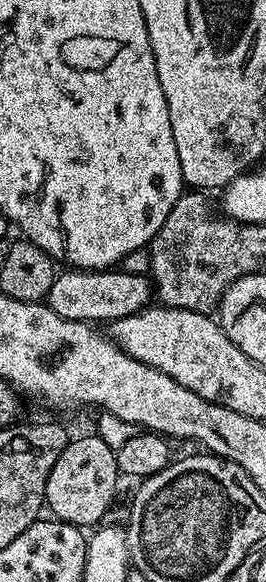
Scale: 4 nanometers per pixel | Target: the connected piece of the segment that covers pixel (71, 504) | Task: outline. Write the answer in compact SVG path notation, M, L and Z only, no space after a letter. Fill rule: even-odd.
M97 435L70 438L67 449L63 449L59 461L55 461L55 469L51 469L51 477L47 477L45 507L48 514L82 529L100 524L117 495L117 479L117 452L112 446L109 448L107 440Z

